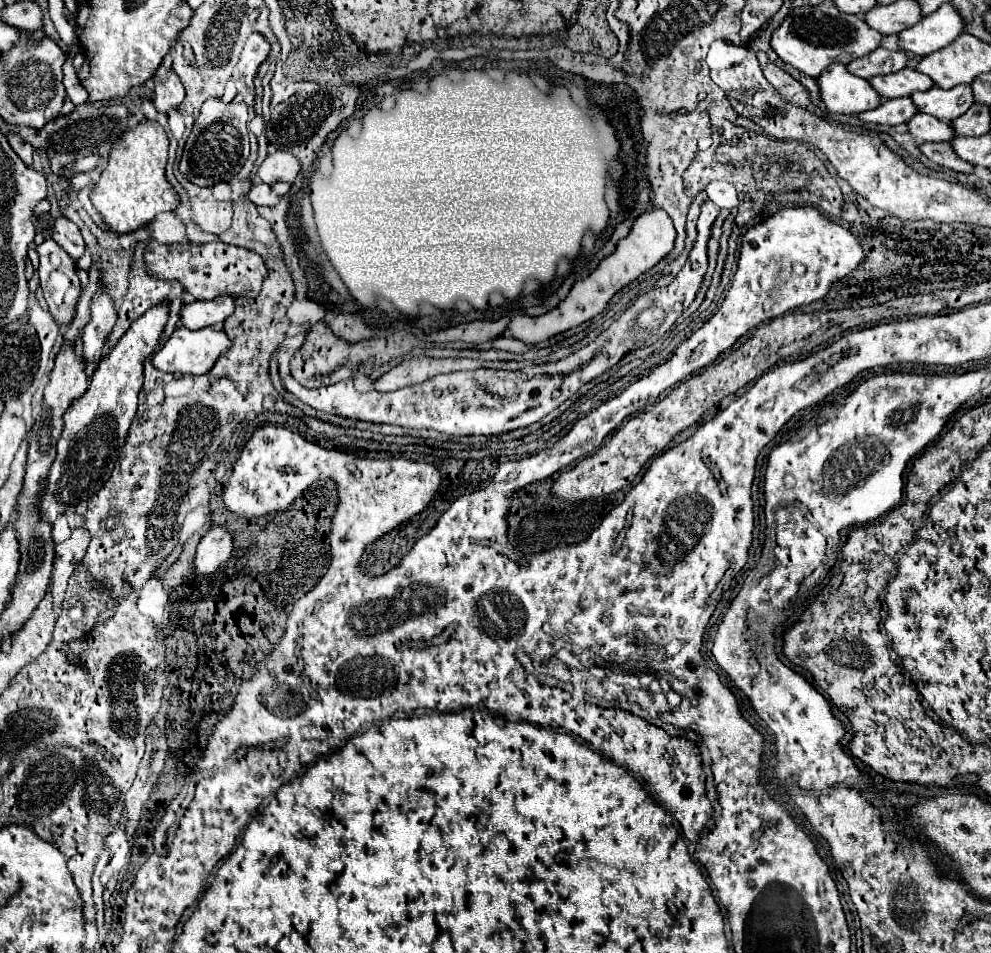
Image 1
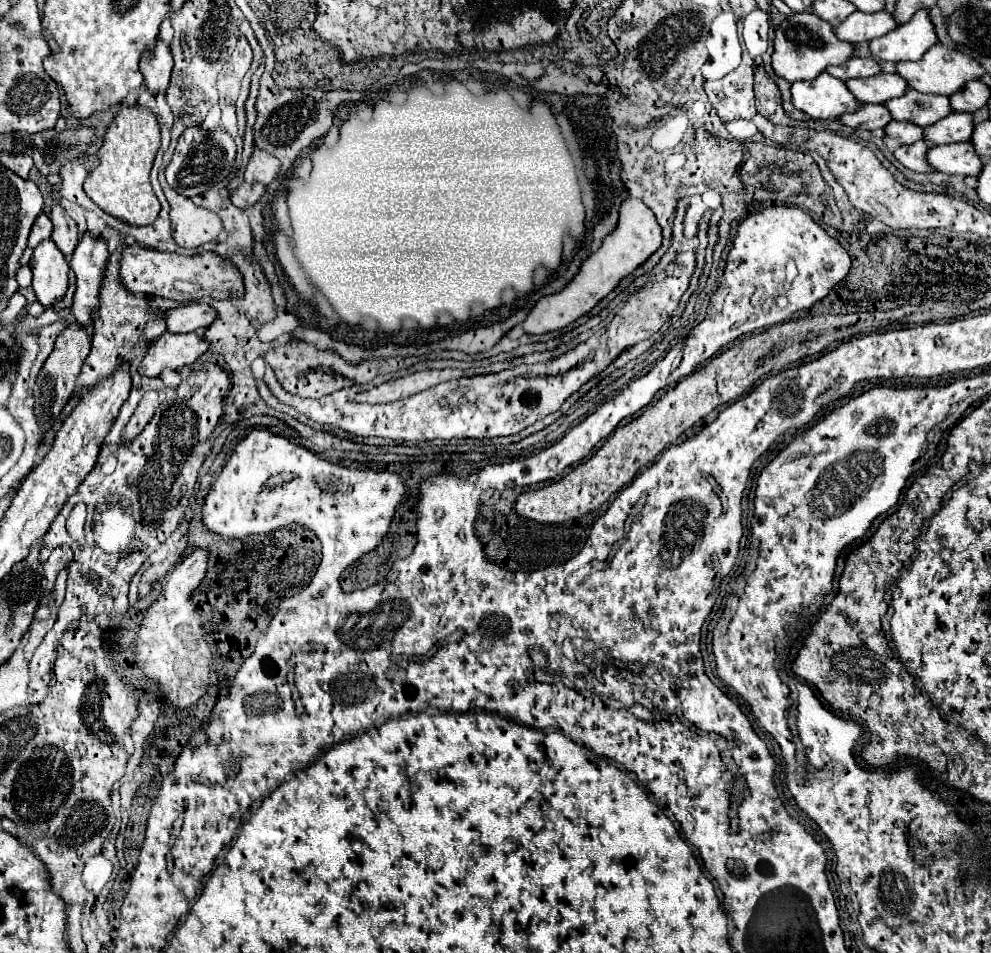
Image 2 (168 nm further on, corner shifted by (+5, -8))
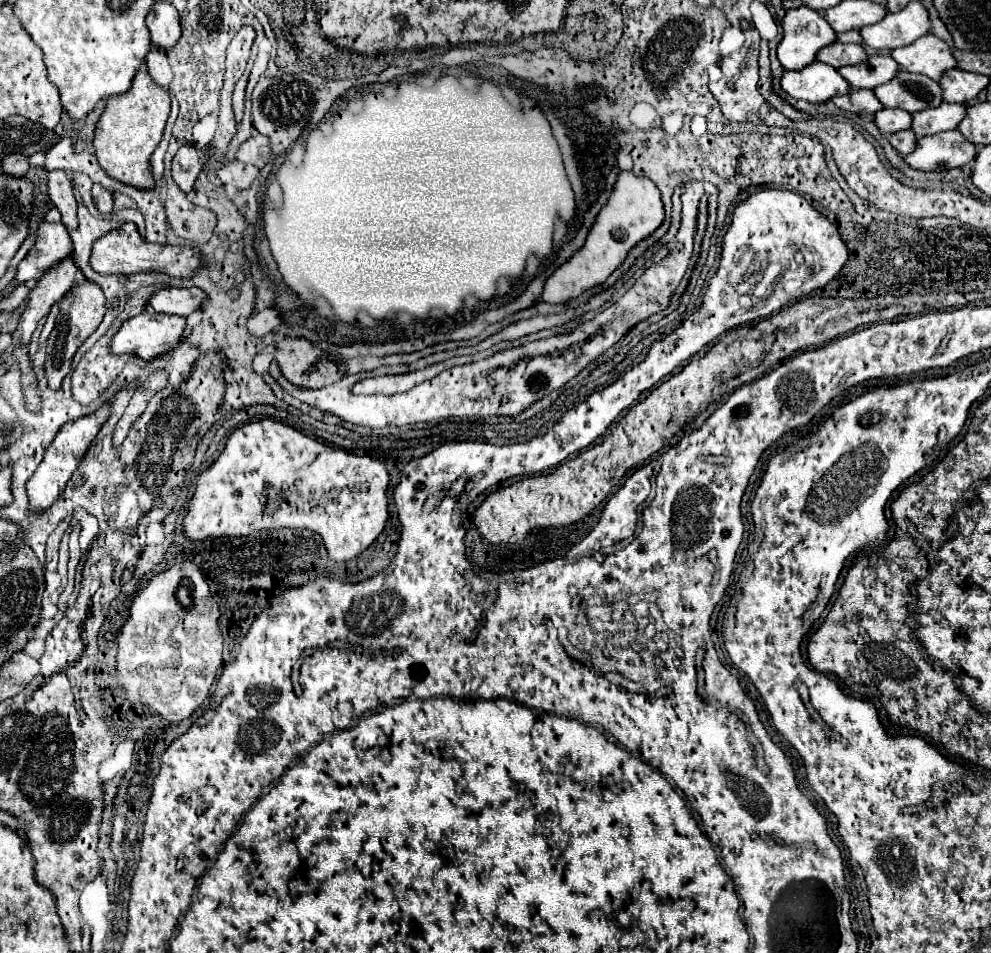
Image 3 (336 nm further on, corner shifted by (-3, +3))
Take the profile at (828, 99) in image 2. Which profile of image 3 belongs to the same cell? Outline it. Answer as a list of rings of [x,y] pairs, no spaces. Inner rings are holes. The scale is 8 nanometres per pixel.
[[[812,61],[812,65],[806,65],[800,71],[784,69],[780,87],[790,97],[810,103],[824,103],[834,95],[846,95],[850,91],[848,81],[844,81],[834,67],[820,61]]]

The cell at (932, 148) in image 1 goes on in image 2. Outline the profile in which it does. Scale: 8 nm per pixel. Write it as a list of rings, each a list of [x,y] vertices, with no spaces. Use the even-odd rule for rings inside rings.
[[[922,140],[910,146],[900,146],[894,152],[894,158],[914,172],[932,172],[932,168],[928,168],[926,156],[928,156],[928,144],[924,144]]]

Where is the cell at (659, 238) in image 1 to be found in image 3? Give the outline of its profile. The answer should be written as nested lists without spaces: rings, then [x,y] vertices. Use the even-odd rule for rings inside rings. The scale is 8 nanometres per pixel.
[[[620,171],[614,183],[614,191],[608,197],[608,203],[594,219],[594,225],[590,227],[584,245],[548,277],[542,291],[542,301],[564,303],[568,299],[578,297],[582,291],[600,285],[616,267],[620,267],[626,253],[638,241],[646,239],[652,231],[656,231],[662,221],[664,207],[660,201],[658,187],[646,177],[636,177],[632,171]]]

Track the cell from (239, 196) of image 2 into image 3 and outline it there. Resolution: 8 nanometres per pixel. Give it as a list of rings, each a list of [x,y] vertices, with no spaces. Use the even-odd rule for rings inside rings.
[[[232,161],[228,165],[224,165],[220,171],[218,171],[218,177],[224,181],[224,183],[230,183],[234,185],[236,189],[246,189],[250,187],[250,183],[259,176],[260,169],[253,165],[244,165],[244,163],[238,163],[238,161]]]

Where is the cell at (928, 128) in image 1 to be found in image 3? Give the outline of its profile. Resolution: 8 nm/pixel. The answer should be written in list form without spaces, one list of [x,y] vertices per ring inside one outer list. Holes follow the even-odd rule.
[[[880,109],[874,113],[874,123],[880,133],[896,133],[900,129],[908,129],[912,125],[912,115],[904,109]]]

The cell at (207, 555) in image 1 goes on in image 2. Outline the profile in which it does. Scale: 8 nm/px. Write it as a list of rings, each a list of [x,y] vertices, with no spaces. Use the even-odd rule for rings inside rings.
[[[196,548],[178,564],[172,574],[166,576],[160,598],[146,610],[142,628],[136,636],[136,664],[144,674],[158,682],[158,690],[178,708],[190,708],[208,686],[208,672],[212,652],[202,634],[200,616],[194,612],[188,596],[200,586],[206,576],[210,554],[204,548]]]

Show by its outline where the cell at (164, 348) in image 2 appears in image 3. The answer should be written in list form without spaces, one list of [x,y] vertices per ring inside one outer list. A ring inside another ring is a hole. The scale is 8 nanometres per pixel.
[[[142,311],[136,317],[130,317],[128,321],[122,323],[122,327],[114,333],[110,351],[114,355],[124,355],[124,353],[134,353],[144,361],[152,361],[156,357],[162,357],[176,349],[182,341],[182,331],[184,331],[186,319],[176,317],[176,315],[164,315],[164,313],[154,313],[154,311]]]

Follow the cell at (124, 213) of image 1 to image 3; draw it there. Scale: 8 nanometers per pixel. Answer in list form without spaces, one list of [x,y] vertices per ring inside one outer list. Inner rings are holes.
[[[142,67],[132,79],[132,89],[124,95],[110,97],[106,101],[106,109],[100,115],[100,121],[94,129],[94,151],[102,165],[102,169],[132,187],[150,189],[154,187],[152,171],[150,171],[150,155],[158,147],[166,119],[170,115],[170,93],[156,85],[150,73]]]

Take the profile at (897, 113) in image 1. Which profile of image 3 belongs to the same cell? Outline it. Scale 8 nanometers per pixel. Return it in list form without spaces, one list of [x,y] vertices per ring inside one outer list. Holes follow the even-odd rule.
[[[850,89],[846,95],[838,95],[830,99],[836,107],[850,113],[876,113],[882,109],[882,103],[876,99],[874,91],[868,89]]]

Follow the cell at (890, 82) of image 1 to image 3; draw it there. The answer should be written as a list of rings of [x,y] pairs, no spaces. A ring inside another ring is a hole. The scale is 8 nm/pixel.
[[[872,55],[860,65],[840,67],[838,73],[848,81],[852,89],[874,89],[890,81],[898,71],[898,63],[890,55]]]

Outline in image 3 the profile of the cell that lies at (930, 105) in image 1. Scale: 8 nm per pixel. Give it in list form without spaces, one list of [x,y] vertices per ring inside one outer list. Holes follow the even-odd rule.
[[[898,71],[892,81],[878,85],[874,93],[884,107],[898,107],[908,113],[916,113],[942,103],[942,91],[936,81],[908,71]]]

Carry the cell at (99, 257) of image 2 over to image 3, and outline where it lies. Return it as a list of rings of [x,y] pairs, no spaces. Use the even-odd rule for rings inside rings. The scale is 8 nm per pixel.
[[[96,185],[92,187],[92,197],[94,197],[94,203],[96,207],[102,211],[102,213],[112,213],[112,193],[108,189],[104,189],[102,185]]]

